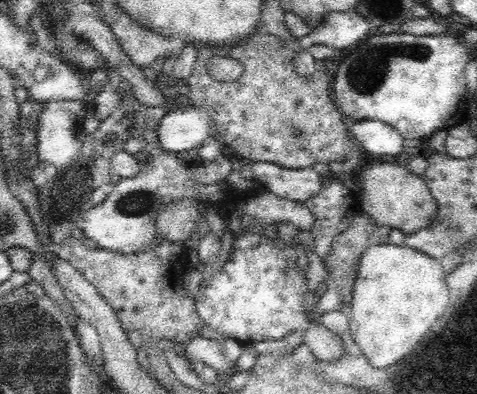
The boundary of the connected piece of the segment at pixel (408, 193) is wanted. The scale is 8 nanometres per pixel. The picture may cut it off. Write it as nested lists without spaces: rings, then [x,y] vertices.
[[[362,162],[362,166],[358,168],[361,210],[377,225],[398,228],[406,235],[411,235],[412,232],[427,227],[435,219],[437,202],[423,177],[415,175],[404,166],[388,162]]]

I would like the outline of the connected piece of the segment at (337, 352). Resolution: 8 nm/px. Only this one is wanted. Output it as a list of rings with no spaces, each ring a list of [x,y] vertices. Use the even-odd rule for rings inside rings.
[[[312,319],[304,330],[303,343],[310,348],[316,359],[322,362],[338,360],[345,353],[346,348],[344,341],[317,319]]]

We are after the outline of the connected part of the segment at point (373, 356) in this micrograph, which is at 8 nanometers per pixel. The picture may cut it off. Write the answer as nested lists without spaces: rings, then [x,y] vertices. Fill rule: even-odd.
[[[373,244],[361,256],[349,313],[349,335],[374,368],[402,360],[449,304],[447,275],[439,260],[402,244]]]

